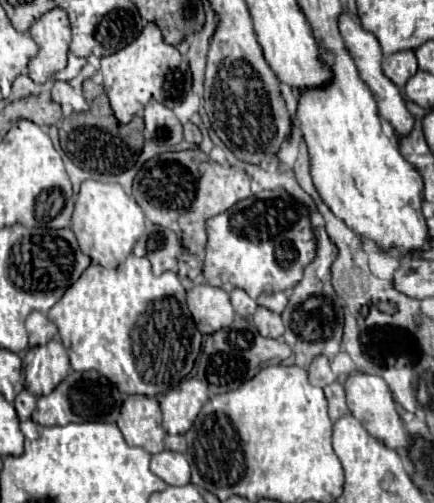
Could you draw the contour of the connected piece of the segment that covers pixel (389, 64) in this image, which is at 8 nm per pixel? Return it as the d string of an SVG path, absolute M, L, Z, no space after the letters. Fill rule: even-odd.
M403 50L397 54L389 54L383 58L383 72L385 76L399 88L417 72L417 58L413 50Z

